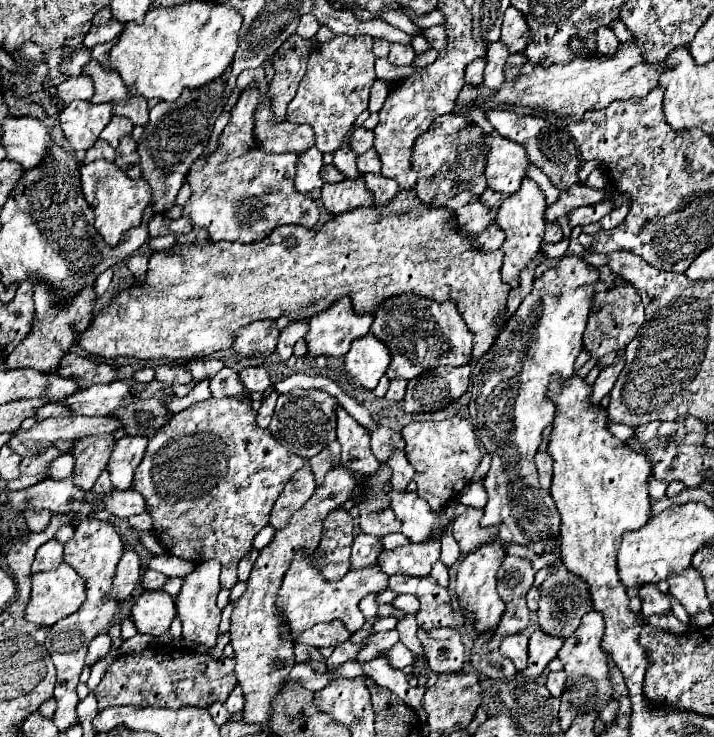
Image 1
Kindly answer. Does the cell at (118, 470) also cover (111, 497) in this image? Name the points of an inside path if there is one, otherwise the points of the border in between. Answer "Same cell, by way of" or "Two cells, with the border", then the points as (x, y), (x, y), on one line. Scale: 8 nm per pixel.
Two cells, with the border (106, 469), (107, 472), (109, 472), (112, 485), (117, 490), (132, 490)

